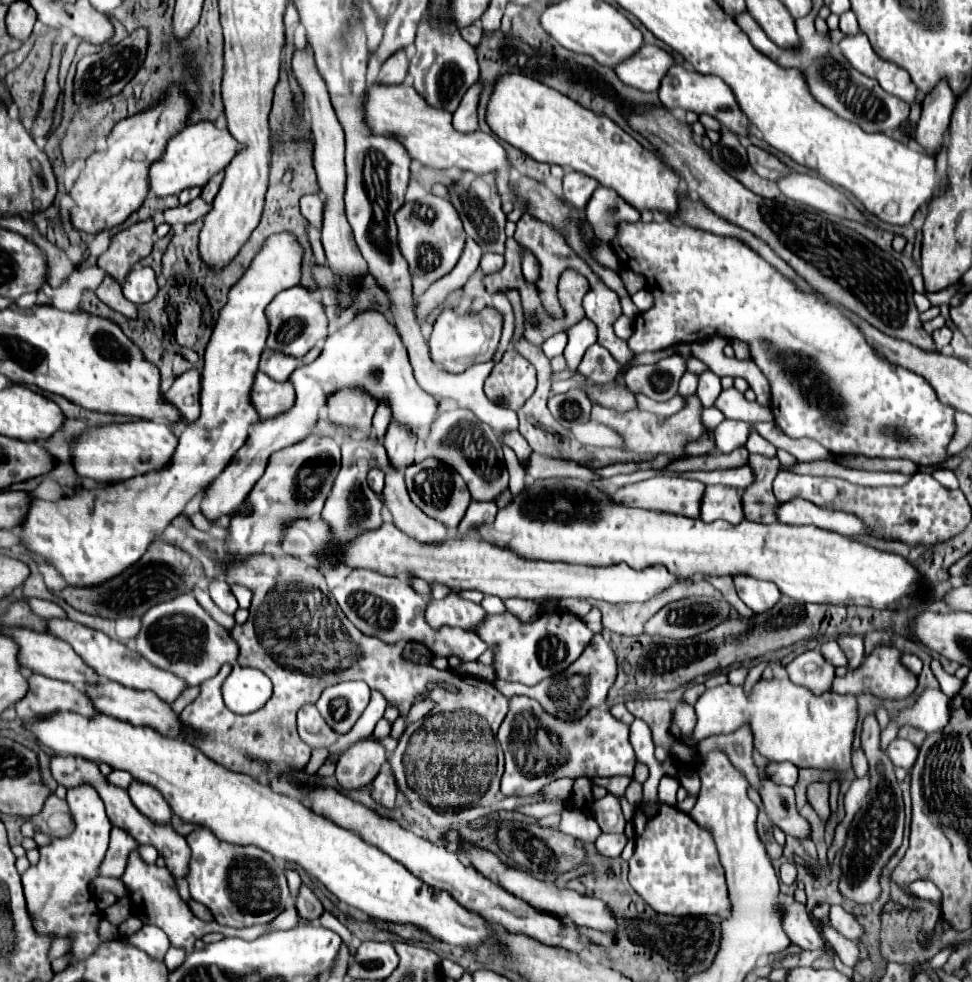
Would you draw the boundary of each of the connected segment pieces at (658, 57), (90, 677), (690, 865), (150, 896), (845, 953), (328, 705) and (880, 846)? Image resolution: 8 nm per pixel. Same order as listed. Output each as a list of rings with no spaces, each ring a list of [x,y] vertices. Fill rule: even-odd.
[[[646,44],[640,48],[640,52],[636,52],[626,62],[618,64],[614,70],[624,84],[630,84],[644,92],[656,92],[660,88],[660,80],[672,64],[672,54],[658,46]]]
[[[12,628],[12,630],[2,630],[6,632],[8,636],[12,636],[18,646],[20,646],[20,664],[36,674],[44,674],[48,678],[54,678],[54,680],[64,680],[64,682],[70,682],[74,684],[76,688],[84,688],[84,686],[92,686],[96,684],[100,678],[96,674],[94,668],[86,666],[86,662],[72,650],[72,646],[52,634],[40,634],[40,632],[34,632],[34,630],[28,630],[28,628]]]
[[[646,804],[634,810],[636,850],[630,858],[630,886],[658,912],[672,916],[728,914],[728,886],[712,836],[692,818],[668,804]]]
[[[138,852],[130,854],[128,868],[122,876],[122,882],[128,888],[133,914],[138,916],[144,924],[152,924],[152,926],[158,926],[160,930],[164,930],[166,936],[170,938],[170,944],[174,948],[182,948],[186,954],[190,954],[194,950],[194,944],[196,944],[198,938],[202,938],[204,934],[210,934],[210,932],[220,932],[228,938],[234,936],[234,938],[244,938],[244,940],[254,940],[254,938],[258,938],[266,932],[266,926],[250,926],[250,928],[240,928],[238,930],[238,928],[220,926],[218,922],[202,922],[200,918],[196,918],[192,914],[190,906],[180,898],[174,876],[166,868],[158,868],[156,864],[144,864],[140,860]]]
[[[824,928],[824,938],[832,944],[832,948],[836,950],[836,956],[846,964],[846,966],[854,966],[858,960],[858,946],[854,942],[848,942],[844,936],[836,934],[836,930],[832,928]]]
[[[340,682],[320,694],[316,708],[332,730],[346,734],[366,710],[368,700],[370,688],[366,682]]]
[[[868,716],[864,720],[862,728],[862,750],[868,758],[868,774],[870,774],[870,790],[866,800],[862,802],[860,810],[856,812],[846,844],[842,848],[840,858],[840,894],[856,904],[872,904],[880,896],[880,874],[882,868],[890,862],[890,858],[896,854],[896,850],[902,846],[902,834],[904,834],[904,800],[900,782],[896,780],[896,766],[888,758],[886,750],[880,746],[880,726],[874,716]]]

